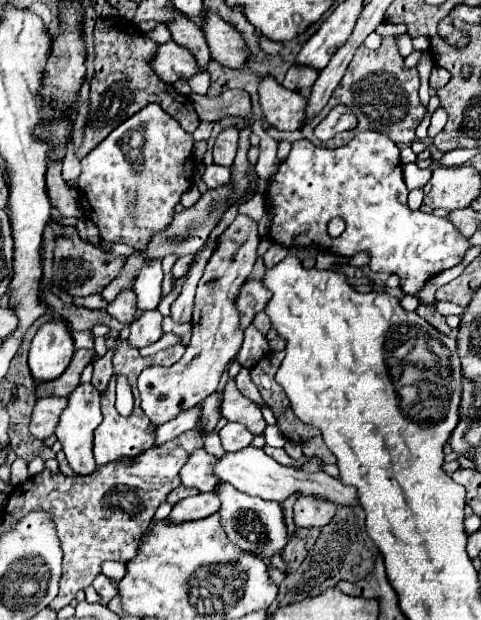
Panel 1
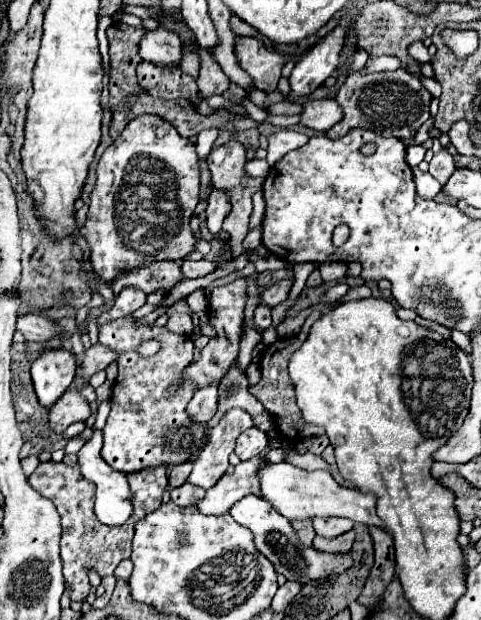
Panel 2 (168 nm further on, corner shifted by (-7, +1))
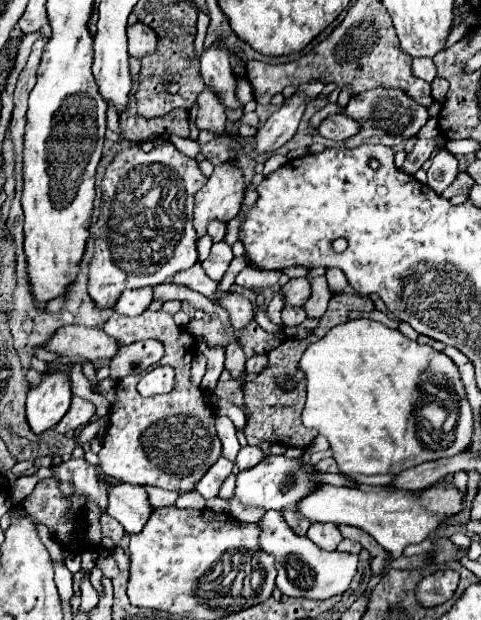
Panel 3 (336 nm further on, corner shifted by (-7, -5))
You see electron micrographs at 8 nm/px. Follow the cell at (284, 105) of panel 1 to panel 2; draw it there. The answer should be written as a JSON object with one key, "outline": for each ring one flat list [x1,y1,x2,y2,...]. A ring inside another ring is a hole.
{"outline":[[310,98,302,104,300,126,316,132,326,132,334,122,342,118,342,110,332,98]]}

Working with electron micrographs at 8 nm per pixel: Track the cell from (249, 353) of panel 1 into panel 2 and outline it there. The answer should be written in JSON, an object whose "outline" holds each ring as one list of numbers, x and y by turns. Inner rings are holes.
{"outline":[[258,306,254,312,254,324,258,330,266,330,272,326,272,318,270,318,270,308,266,306]]}

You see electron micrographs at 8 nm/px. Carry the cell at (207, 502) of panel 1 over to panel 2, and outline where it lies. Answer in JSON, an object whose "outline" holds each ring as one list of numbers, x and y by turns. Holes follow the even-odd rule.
{"outline":[[264,456,240,462,232,474,224,474,216,486,206,490,206,496,198,500,198,512,202,514,226,514,234,502,246,494,258,494,256,490,256,470,260,462,268,462]]}

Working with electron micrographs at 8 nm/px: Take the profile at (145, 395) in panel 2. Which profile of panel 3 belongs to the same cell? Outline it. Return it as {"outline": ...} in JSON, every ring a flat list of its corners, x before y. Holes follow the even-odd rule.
{"outline":[[148,310,134,318,114,312,102,330,110,336,118,336,122,346,142,338,156,338,164,342,164,358,148,368,148,372,164,364,172,366,176,372,176,390,150,398,142,398,138,394,138,374,130,374,118,382,118,400,110,412,110,424,102,438,102,450,98,452,102,470,110,478,126,484,158,486,178,494,192,492,200,478,208,472,210,466,216,464,222,454,222,444,214,426,214,408,206,402,200,386,192,384,190,380,190,362,196,356,194,336,176,326,172,316,162,310]]}

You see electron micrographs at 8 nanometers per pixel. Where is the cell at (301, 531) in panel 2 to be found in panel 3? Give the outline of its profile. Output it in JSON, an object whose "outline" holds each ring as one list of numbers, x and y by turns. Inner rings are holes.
{"outline":[[282,510,282,516,284,516,286,524,288,524,298,536,306,536,306,530,308,530,310,522,308,522,298,510]]}

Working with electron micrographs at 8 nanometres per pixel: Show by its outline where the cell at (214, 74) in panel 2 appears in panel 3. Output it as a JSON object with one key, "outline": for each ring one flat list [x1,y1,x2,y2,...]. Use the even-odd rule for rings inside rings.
{"outline":[[202,92,198,96,198,116,196,116,196,126,198,130,210,130,218,136,226,134,226,114,224,108,220,108,220,102,216,100,216,96,212,96,212,92]]}

